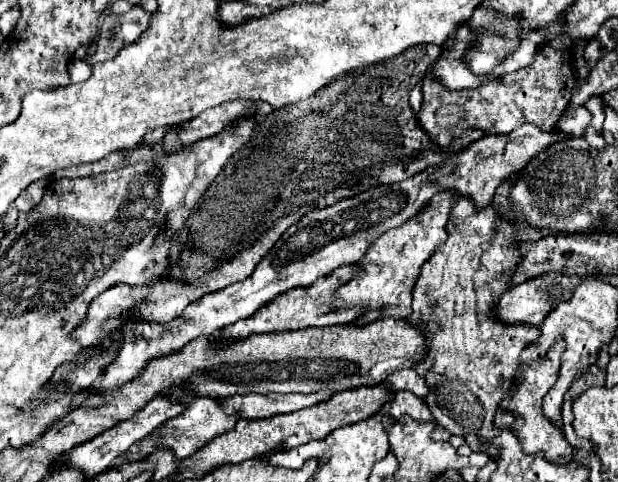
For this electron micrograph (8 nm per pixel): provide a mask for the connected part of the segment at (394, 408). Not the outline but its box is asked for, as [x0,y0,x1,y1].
[391,391,435,423]

